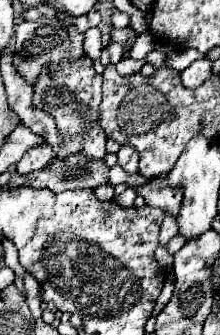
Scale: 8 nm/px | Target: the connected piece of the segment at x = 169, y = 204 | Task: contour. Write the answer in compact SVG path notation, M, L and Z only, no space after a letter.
M152 179L148 187L136 187L138 195L142 195L148 205L158 205L164 211L170 211L172 215L178 215L178 203L182 199L182 193L178 189L166 187L160 179Z

